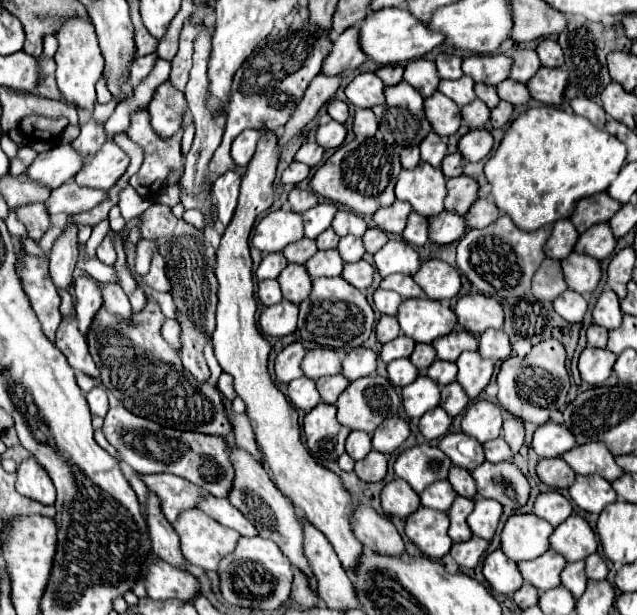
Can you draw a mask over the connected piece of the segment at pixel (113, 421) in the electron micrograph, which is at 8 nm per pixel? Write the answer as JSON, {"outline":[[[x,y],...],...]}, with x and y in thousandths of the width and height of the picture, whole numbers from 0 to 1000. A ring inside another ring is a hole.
{"outline":[[[130,608],[121,615],[121,621],[130,637],[140,637],[149,628],[155,628],[168,637],[171,670],[165,676],[162,706],[171,715],[171,722],[181,725],[181,732],[187,735],[190,751],[199,751],[218,771],[265,767],[265,771],[275,771],[275,774],[284,774],[284,777],[303,784],[306,790],[331,800],[334,807],[344,807],[344,810],[359,807],[359,800],[366,793],[369,761],[359,745],[359,722],[350,709],[328,709],[328,706],[316,706],[316,702],[284,702],[284,699],[272,699],[272,696],[243,693],[243,686],[206,673],[152,615]]]}

